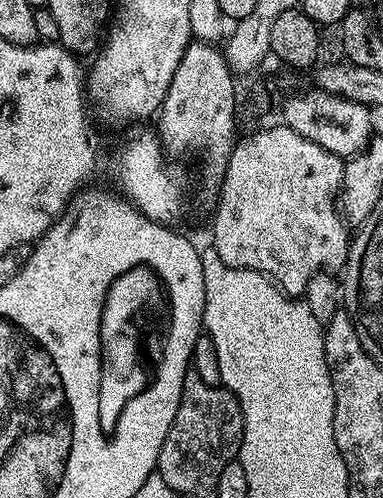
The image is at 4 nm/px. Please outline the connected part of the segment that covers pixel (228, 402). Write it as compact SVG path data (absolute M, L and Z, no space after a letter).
M189 369L184 378L182 397L178 401L178 413L174 413L174 425L166 433L162 453L158 453L156 471L218 471L239 456L240 443L244 439L244 418L238 401L222 385L211 387Z

